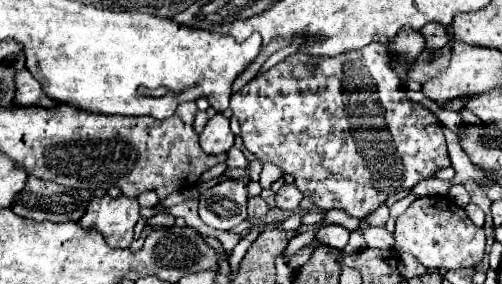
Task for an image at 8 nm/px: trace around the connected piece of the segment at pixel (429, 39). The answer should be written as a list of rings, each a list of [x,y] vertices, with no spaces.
[[[426,24],[422,30],[420,30],[420,34],[424,36],[424,40],[426,40],[426,48],[434,48],[434,50],[438,50],[438,48],[444,48],[446,44],[448,44],[448,36],[446,36],[446,32],[444,32],[444,26],[442,24]]]

